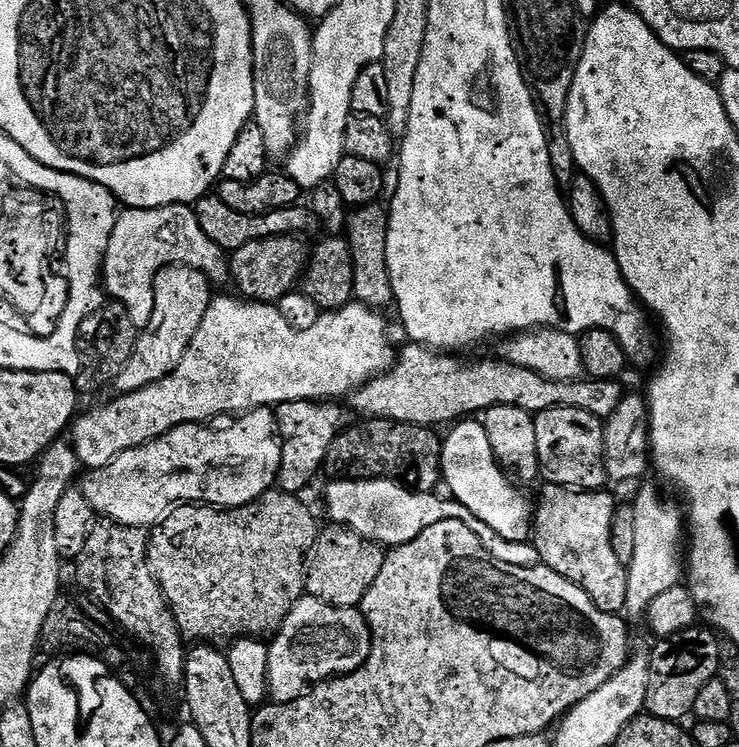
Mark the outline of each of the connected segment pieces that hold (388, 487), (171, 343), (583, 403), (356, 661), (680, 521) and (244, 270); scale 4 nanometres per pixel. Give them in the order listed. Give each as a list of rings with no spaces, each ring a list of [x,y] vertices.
[[[336,478],[324,492],[324,504],[328,507],[328,516],[333,525],[348,528],[362,538],[372,540],[381,546],[405,544],[422,530],[434,526],[437,522],[457,520],[467,526],[474,534],[478,534],[478,542],[498,558],[498,562],[510,562],[510,566],[526,566],[534,568],[540,564],[540,555],[536,545],[531,542],[506,542],[502,534],[490,530],[482,518],[470,514],[466,506],[456,500],[442,502],[434,498],[431,492],[417,492],[394,480],[357,480],[355,478]]]
[[[172,264],[169,268],[161,268],[152,277],[152,313],[150,322],[139,329],[134,346],[134,354],[130,354],[130,362],[126,362],[124,371],[116,375],[114,388],[117,393],[137,392],[151,384],[157,384],[166,378],[182,362],[182,354],[194,342],[194,334],[198,334],[198,326],[202,326],[202,318],[206,318],[206,310],[214,295],[213,285],[207,276],[196,268],[186,268],[182,264]]]
[[[405,343],[405,348],[399,349],[395,364],[389,372],[383,372],[376,376],[369,384],[364,384],[356,389],[350,397],[353,413],[361,412],[361,417],[374,420],[397,420],[403,424],[423,424],[425,426],[437,426],[436,424],[448,424],[459,422],[473,414],[482,414],[488,408],[498,406],[514,406],[530,413],[545,412],[555,408],[573,408],[574,410],[586,410],[594,414],[601,422],[607,421],[609,416],[618,410],[618,406],[626,395],[626,389],[620,385],[619,379],[593,380],[581,378],[568,382],[554,382],[550,378],[542,378],[534,370],[526,370],[522,366],[509,364],[503,358],[496,360],[476,360],[473,364],[463,364],[461,357],[439,350],[424,347],[422,344]]]
[[[305,595],[292,607],[283,626],[268,644],[268,694],[271,703],[289,704],[309,691],[310,686],[322,684],[337,676],[349,676],[361,668],[366,658],[370,658],[371,645],[372,631],[368,629],[364,613],[359,608],[335,608]]]
[[[640,492],[632,504],[634,510],[634,558],[627,565],[628,593],[626,609],[629,613],[647,613],[650,602],[658,594],[677,587],[686,576],[686,520],[676,508],[660,501],[656,492]]]
[[[271,236],[265,240],[255,240],[246,242],[230,256],[230,280],[236,283],[235,291],[241,297],[249,300],[255,300],[261,304],[276,304],[285,296],[286,293],[293,291],[301,283],[304,270],[308,267],[308,258],[310,255],[309,245],[304,245],[303,239],[296,236]]]

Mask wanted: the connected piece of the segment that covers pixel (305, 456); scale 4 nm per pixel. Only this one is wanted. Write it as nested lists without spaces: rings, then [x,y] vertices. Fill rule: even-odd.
[[[295,400],[281,404],[275,409],[282,446],[282,462],[278,477],[279,491],[303,493],[303,488],[319,474],[320,468],[322,472],[328,459],[330,446],[349,423],[349,413],[347,411],[344,413],[336,404],[339,403]]]

